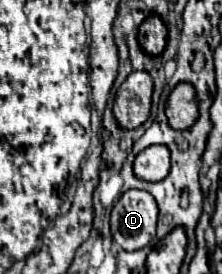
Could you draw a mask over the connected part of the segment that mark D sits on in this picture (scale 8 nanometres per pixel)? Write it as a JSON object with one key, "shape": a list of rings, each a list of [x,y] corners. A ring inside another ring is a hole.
{"shape":[[[126,190],[112,208],[112,238],[124,250],[138,250],[150,244],[156,234],[158,204],[146,190]]]}

